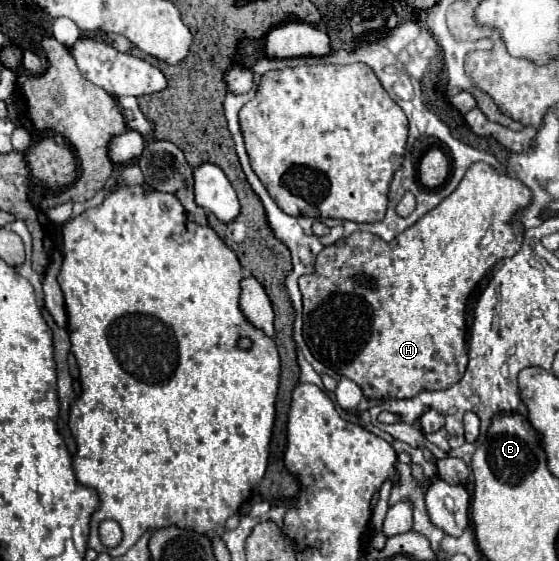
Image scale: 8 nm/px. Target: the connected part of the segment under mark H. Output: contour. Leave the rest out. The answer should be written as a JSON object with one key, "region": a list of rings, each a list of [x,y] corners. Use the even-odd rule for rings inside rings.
{"region":[[[473,163],[467,169],[465,177],[461,179],[459,187],[449,197],[445,197],[433,211],[429,211],[425,217],[421,217],[415,225],[411,225],[409,229],[399,233],[391,243],[383,241],[381,237],[377,237],[373,233],[355,231],[345,241],[323,247],[323,251],[319,253],[319,257],[315,261],[315,271],[311,275],[303,275],[299,279],[299,287],[301,287],[301,293],[303,293],[303,307],[305,307],[303,337],[305,337],[311,353],[323,365],[331,367],[341,377],[349,377],[351,381],[355,381],[361,387],[363,395],[369,397],[369,399],[411,399],[411,397],[415,397],[415,393],[421,393],[423,389],[429,389],[429,391],[449,389],[453,383],[457,383],[463,377],[465,367],[467,367],[467,351],[465,351],[465,303],[467,303],[467,297],[491,267],[495,267],[505,257],[513,257],[521,249],[525,229],[523,229],[523,225],[521,225],[521,221],[517,219],[515,213],[519,213],[523,207],[527,207],[531,203],[531,197],[533,195],[529,191],[529,187],[523,181],[511,177],[507,169],[495,169],[491,165]],[[489,227],[493,227],[493,241],[489,245],[481,245],[481,239],[485,237]],[[359,275],[375,279],[377,287],[373,287],[373,289],[363,287],[359,281],[355,281],[355,277],[359,277]]]}

